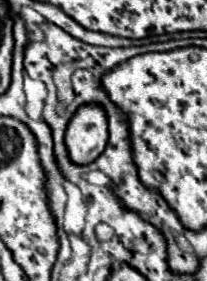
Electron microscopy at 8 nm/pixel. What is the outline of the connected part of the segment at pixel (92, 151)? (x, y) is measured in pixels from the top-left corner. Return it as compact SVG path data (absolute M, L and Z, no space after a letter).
M82 106L70 120L64 136L72 164L84 166L94 162L106 148L108 122L100 106Z

